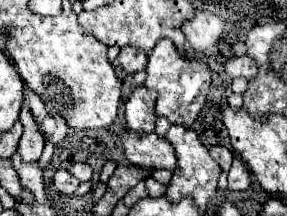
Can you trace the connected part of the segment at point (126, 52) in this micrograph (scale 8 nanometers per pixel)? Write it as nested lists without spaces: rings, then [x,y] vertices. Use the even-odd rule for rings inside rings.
[[[123,47],[119,53],[119,65],[125,73],[135,73],[147,67],[147,51],[135,47]]]

